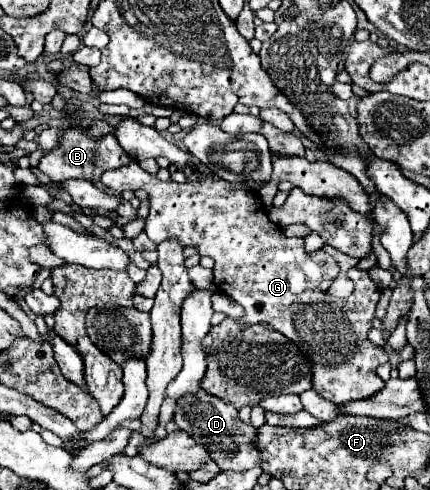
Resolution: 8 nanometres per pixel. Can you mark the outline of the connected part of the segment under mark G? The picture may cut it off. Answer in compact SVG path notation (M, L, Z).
M137 161L131 165L119 167L115 171L105 171L101 175L101 183L109 187L111 191L137 191L143 189L149 195L151 211L145 223L145 233L153 243L161 243L163 239L177 239L183 243L183 247L195 247L199 255L207 255L215 261L213 275L215 275L215 287L217 291L225 293L229 299L243 305L245 315L239 319L245 327L255 323L267 323L275 331L283 333L287 339L291 339L313 363L313 389L323 395L325 399L343 405L349 401L367 399L375 393L379 393L385 387L385 381L379 379L375 373L375 367L379 363L387 363L387 353L367 341L367 333L371 331L371 321L375 319L375 307L379 301L379 287L369 279L367 271L349 269L349 277L355 283L355 291L349 299L337 299L329 295L329 287L333 279L339 273L337 261L327 255L323 249L307 253L305 243L299 237L285 237L283 231L269 221L265 213L265 205L261 203L257 191L245 189L241 183L229 183L223 181L217 175L203 175L199 169L191 169L191 175L187 175L185 183L175 181L159 181L157 177L149 175L139 167Z

